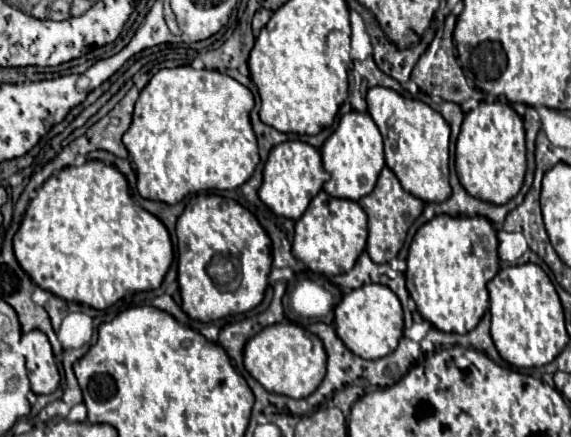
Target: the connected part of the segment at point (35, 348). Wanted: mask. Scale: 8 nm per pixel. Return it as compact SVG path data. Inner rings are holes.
M30 331L22 337L22 347L32 391L36 395L56 391L60 385L60 373L54 363L54 353L48 337L42 331Z

